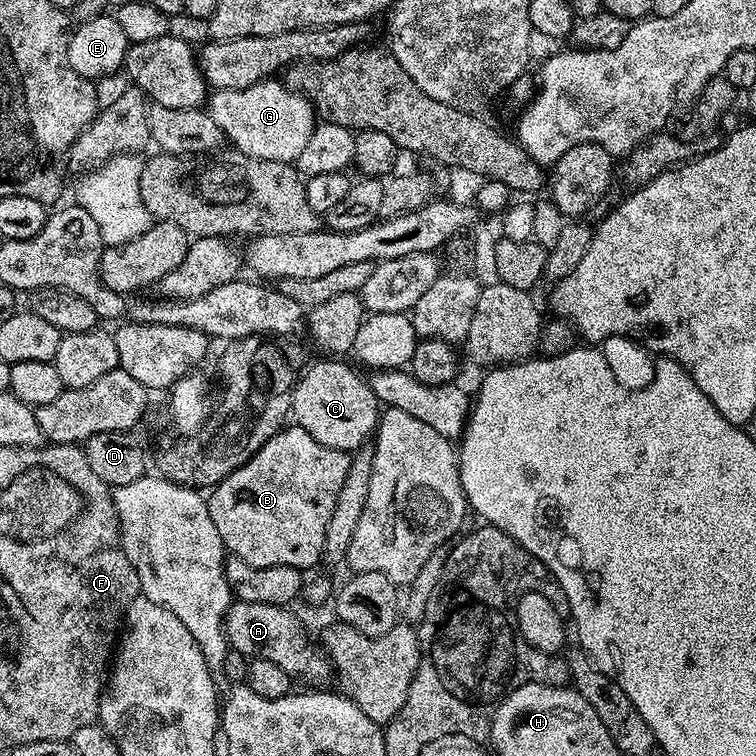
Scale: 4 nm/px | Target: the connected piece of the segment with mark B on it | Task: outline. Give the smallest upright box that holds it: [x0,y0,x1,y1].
[207,426,351,570]

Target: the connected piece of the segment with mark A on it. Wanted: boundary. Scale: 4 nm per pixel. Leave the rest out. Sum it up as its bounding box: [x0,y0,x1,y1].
[224,600,333,686]

